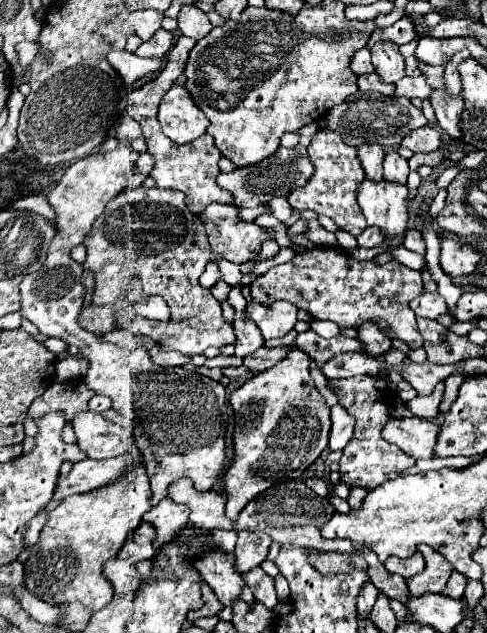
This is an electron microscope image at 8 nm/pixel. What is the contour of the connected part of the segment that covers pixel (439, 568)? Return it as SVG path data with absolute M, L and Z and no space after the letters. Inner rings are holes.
M420 547L420 551L426 559L426 567L422 575L414 575L414 579L408 579L408 589L412 597L422 597L426 591L440 593L452 573L450 561L438 555L438 551L434 551L432 547Z

